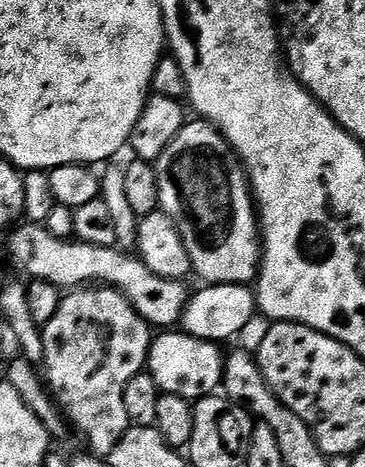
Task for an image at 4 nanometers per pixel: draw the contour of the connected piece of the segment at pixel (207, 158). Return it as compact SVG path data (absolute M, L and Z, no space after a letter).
M185 122L182 133L178 133L178 137L166 145L166 153L156 159L154 166L158 177L159 210L165 211L170 221L174 221L186 245L186 253L190 253L192 270L204 278L205 284L251 284L260 273L262 236L252 188L248 185L248 174L244 172L244 164L224 140L219 129L211 123L195 122Z

